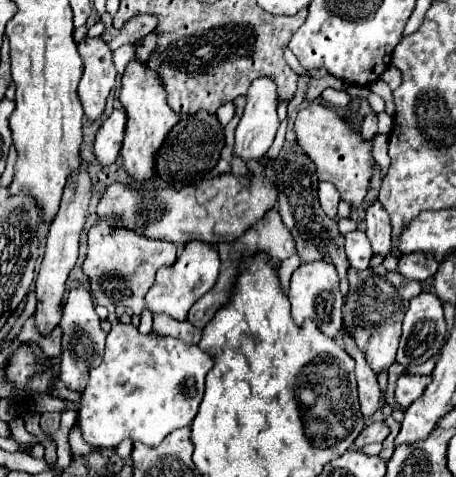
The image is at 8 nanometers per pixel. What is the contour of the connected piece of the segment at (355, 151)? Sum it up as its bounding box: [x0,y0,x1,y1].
[294,103,374,207]

